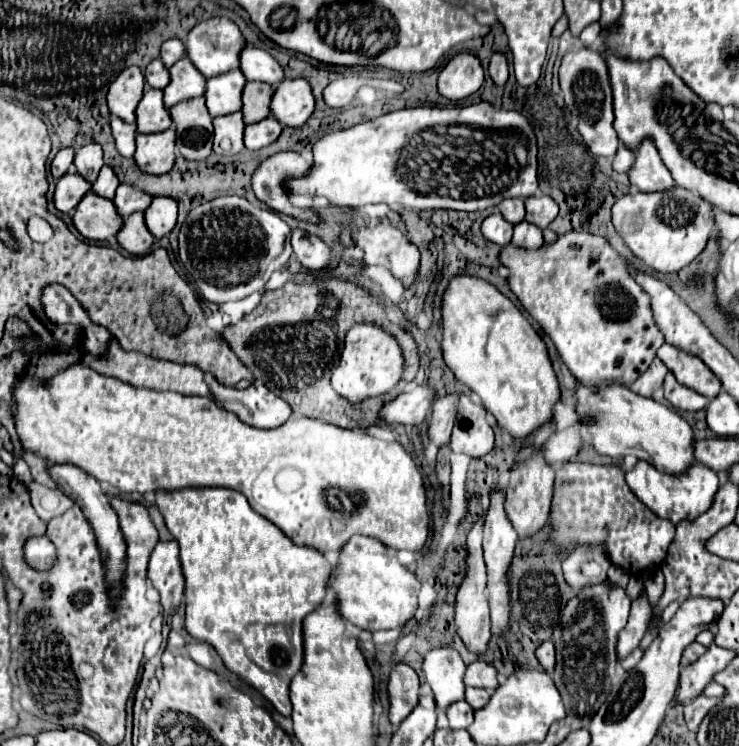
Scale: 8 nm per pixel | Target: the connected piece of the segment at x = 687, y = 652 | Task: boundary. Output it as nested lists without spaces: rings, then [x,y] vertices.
[[[694,641],[694,643],[690,643],[690,645],[684,649],[684,653],[682,653],[682,661],[680,661],[680,663],[686,667],[686,665],[694,663],[694,661],[704,653],[704,651],[706,651],[706,647]]]

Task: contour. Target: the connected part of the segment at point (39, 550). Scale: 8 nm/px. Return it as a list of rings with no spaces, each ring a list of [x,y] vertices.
[[[46,535],[30,537],[24,543],[24,559],[32,569],[48,569],[56,563],[56,547]]]

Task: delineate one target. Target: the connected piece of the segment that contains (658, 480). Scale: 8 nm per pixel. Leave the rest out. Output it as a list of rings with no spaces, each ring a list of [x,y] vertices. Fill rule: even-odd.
[[[638,461],[636,467],[626,473],[626,483],[632,489],[632,493],[652,513],[656,513],[662,519],[672,521],[674,525],[678,525],[680,521],[694,521],[704,511],[708,511],[708,507],[712,505],[712,499],[718,491],[718,475],[700,463],[696,463],[696,467],[692,467],[692,471],[684,473],[684,475],[672,477],[672,475],[664,475],[664,473],[656,471],[650,463]]]

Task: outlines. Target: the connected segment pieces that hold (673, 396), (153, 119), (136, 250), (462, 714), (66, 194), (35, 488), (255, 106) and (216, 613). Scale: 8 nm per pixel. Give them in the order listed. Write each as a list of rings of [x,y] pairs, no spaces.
[[[672,373],[666,375],[666,381],[664,381],[664,397],[676,407],[676,409],[682,409],[682,411],[700,411],[708,405],[708,399],[684,385],[680,385]]]
[[[146,89],[138,109],[136,109],[136,127],[140,133],[162,133],[172,125],[170,111],[162,103],[160,89]]]
[[[132,213],[124,221],[118,233],[118,243],[132,255],[142,255],[152,247],[154,237],[144,223],[144,213]]]
[[[456,701],[446,709],[446,717],[452,729],[466,729],[472,723],[474,709],[468,707],[466,701]]]
[[[66,173],[58,179],[54,191],[54,205],[62,213],[70,213],[82,201],[82,197],[92,189],[92,185],[78,173]]]
[[[30,483],[28,493],[30,493],[30,503],[36,515],[42,521],[50,521],[52,517],[62,515],[74,505],[74,501],[68,495],[60,493],[58,489],[48,489],[44,485],[38,485],[38,483]]]
[[[248,81],[248,87],[244,87],[244,123],[252,125],[258,123],[266,117],[270,117],[270,103],[272,103],[272,95],[274,95],[276,87],[268,85],[268,83],[252,83]]]
[[[184,487],[184,489],[176,489],[176,491],[156,491],[156,507],[164,517],[164,523],[168,527],[168,531],[172,533],[172,537],[178,541],[180,545],[180,565],[182,565],[182,573],[186,579],[186,589],[184,589],[184,603],[186,603],[186,631],[198,639],[198,641],[206,641],[210,643],[218,655],[222,657],[224,665],[238,673],[246,683],[250,683],[252,687],[256,687],[274,707],[278,713],[282,715],[290,715],[292,713],[292,703],[290,703],[290,681],[294,679],[296,671],[300,671],[302,663],[304,663],[304,637],[302,637],[302,621],[308,613],[316,611],[316,607],[320,607],[320,603],[324,601],[326,595],[326,581],[330,577],[332,565],[324,559],[324,555],[314,549],[314,547],[306,547],[306,545],[296,545],[292,543],[286,535],[282,535],[282,531],[270,523],[268,519],[264,519],[262,515],[258,515],[256,511],[252,511],[252,507],[248,505],[246,497],[240,491],[234,489],[224,489],[224,487]]]

